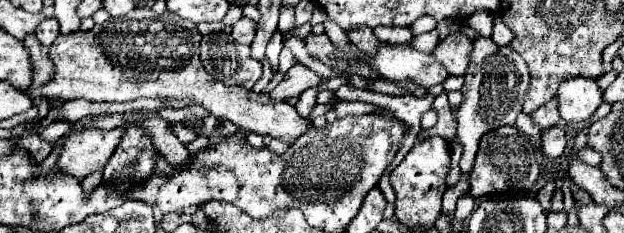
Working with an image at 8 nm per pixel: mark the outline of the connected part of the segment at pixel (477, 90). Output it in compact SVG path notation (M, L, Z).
M478 37L472 41L466 83L462 87L464 101L458 111L458 133L456 133L460 143L464 145L464 155L459 161L462 173L470 173L482 133L488 133L490 129L502 125L514 125L530 87L530 73L526 61L522 61L518 53L498 53L498 51L500 47L492 39Z

